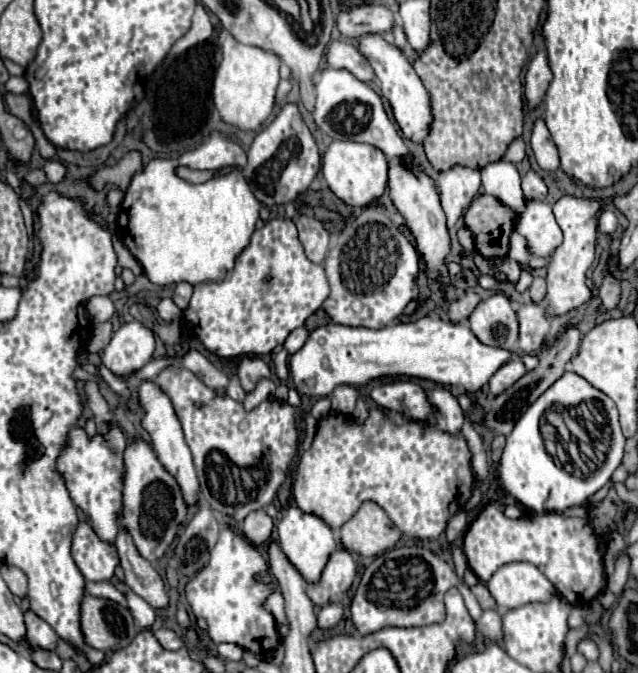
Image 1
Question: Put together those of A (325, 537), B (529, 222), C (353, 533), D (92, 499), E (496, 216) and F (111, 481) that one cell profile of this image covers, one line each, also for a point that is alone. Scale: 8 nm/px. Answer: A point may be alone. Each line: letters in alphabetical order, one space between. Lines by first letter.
A
B
C
D F
E

